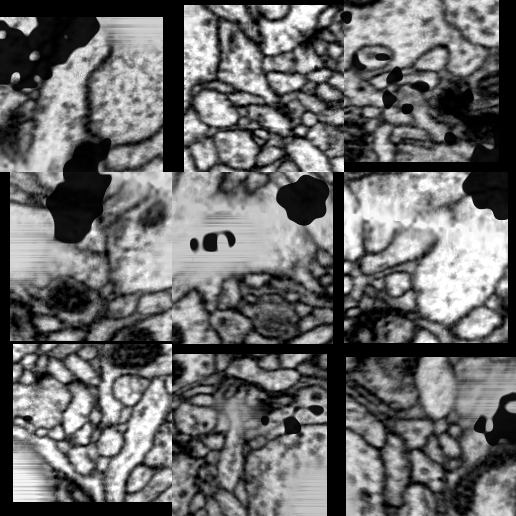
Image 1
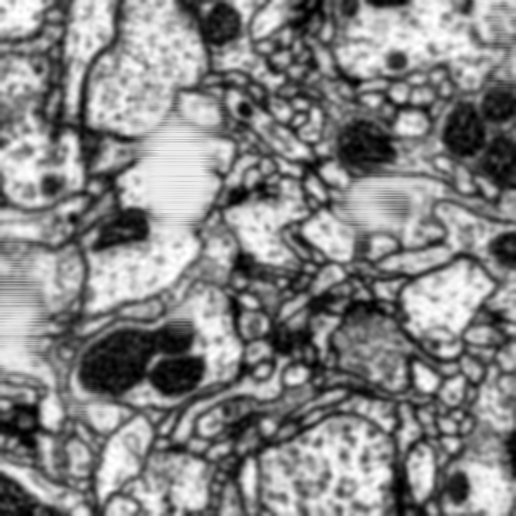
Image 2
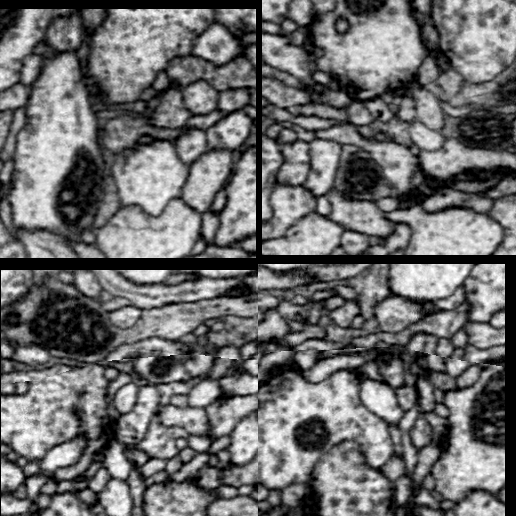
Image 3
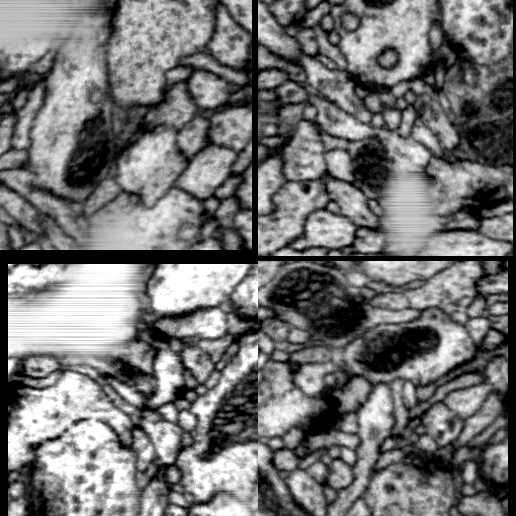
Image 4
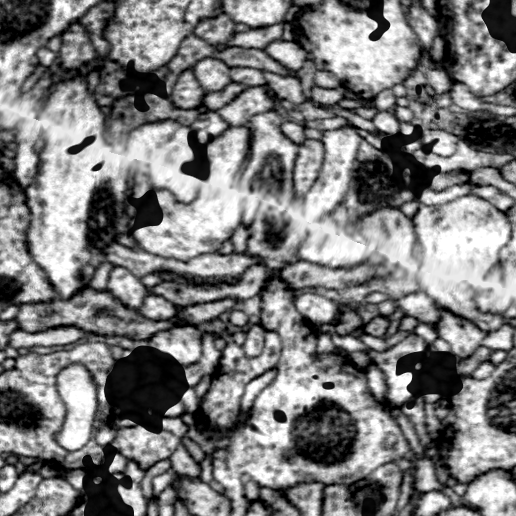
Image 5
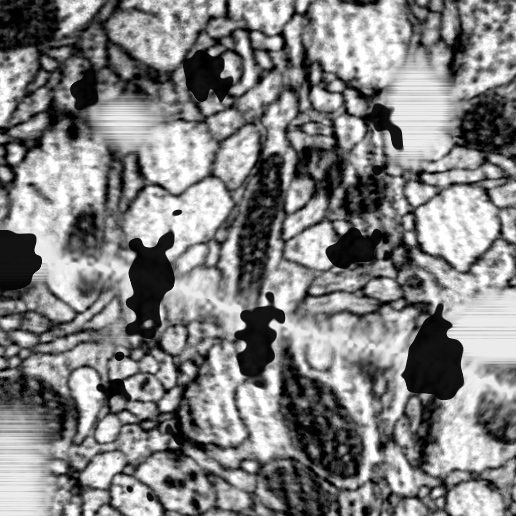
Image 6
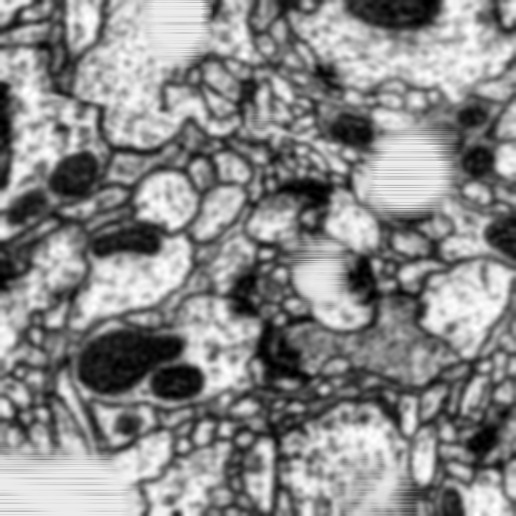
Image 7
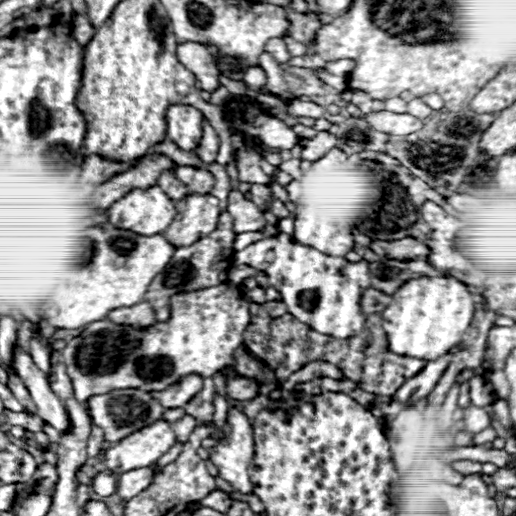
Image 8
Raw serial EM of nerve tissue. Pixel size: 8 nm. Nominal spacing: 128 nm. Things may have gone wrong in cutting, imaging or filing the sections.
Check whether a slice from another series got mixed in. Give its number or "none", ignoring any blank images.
none

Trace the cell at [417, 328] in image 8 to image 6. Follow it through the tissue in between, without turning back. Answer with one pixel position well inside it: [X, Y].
[455, 227]

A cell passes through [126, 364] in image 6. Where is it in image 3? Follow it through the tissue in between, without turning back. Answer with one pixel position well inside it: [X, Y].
[124, 401]

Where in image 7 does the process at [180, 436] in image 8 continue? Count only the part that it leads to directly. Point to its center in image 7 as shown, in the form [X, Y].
[204, 434]

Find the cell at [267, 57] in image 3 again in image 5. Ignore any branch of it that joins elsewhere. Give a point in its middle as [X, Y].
[289, 55]

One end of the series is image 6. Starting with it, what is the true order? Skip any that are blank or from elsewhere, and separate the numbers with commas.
6, 5, 3, 4, 1, 2, 7, 8

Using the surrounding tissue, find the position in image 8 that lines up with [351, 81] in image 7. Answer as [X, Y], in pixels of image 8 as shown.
[366, 91]

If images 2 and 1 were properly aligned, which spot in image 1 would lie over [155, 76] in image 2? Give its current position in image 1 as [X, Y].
[145, 93]

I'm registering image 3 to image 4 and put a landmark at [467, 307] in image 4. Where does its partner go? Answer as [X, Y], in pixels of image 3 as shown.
[201, 316]

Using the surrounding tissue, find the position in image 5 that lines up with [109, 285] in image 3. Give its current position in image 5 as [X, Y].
[138, 272]

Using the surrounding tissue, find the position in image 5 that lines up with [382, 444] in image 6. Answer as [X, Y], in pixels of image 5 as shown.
[392, 436]

